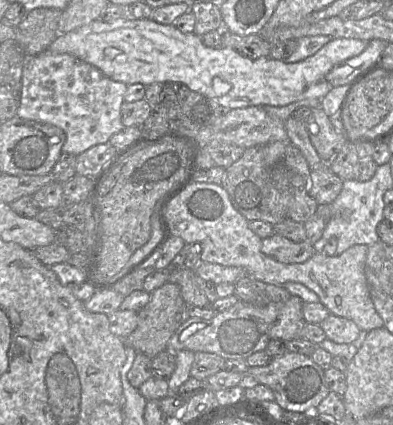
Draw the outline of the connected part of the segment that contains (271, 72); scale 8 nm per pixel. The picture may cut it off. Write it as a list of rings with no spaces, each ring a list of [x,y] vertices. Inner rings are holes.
[[[101,19],[58,35],[47,51],[67,53],[100,70],[106,77],[126,85],[140,83],[174,82],[216,101],[224,110],[248,106],[286,106],[292,102],[311,98],[323,99],[333,86],[326,80],[328,72],[336,65],[361,54],[368,42],[353,38],[335,38],[324,45],[314,55],[294,63],[275,60],[271,57],[248,58],[231,48],[210,48],[203,44],[201,37],[193,33],[183,33],[173,24],[163,25],[152,19],[117,19],[105,22]]]

